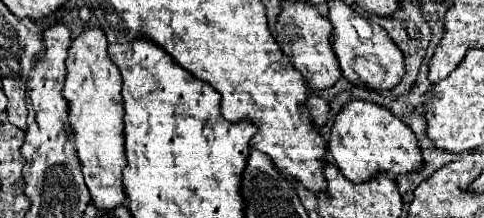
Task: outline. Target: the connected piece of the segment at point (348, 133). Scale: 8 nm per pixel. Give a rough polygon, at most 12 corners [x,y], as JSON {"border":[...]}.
{"border":[[353,100],[337,114],[329,154],[353,184],[423,166],[411,128]]}

